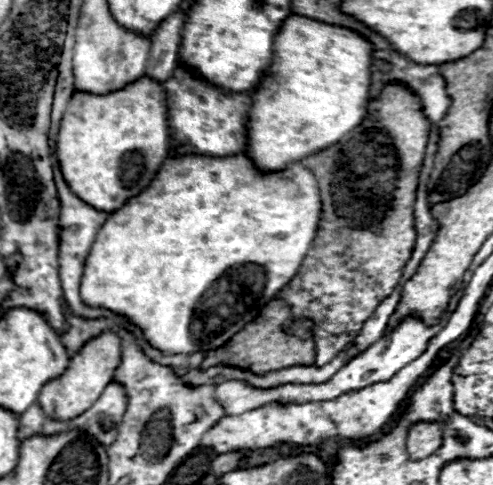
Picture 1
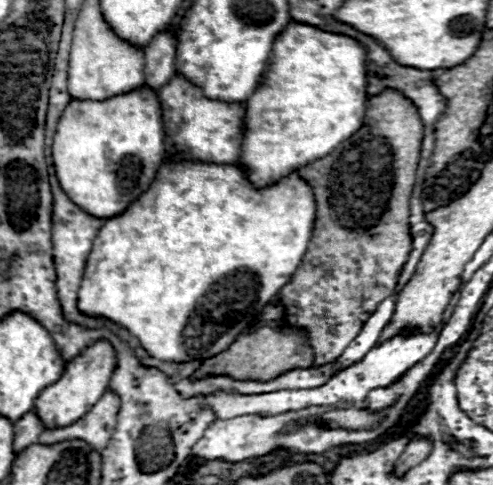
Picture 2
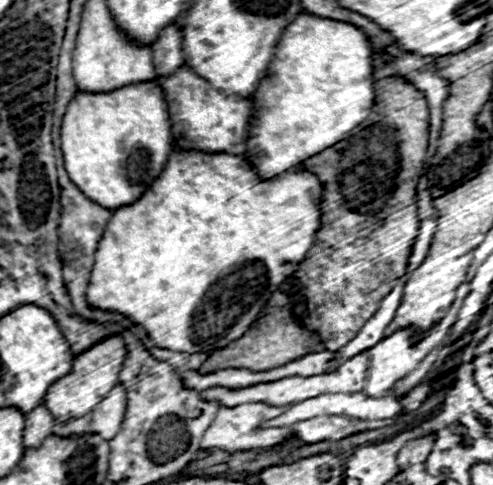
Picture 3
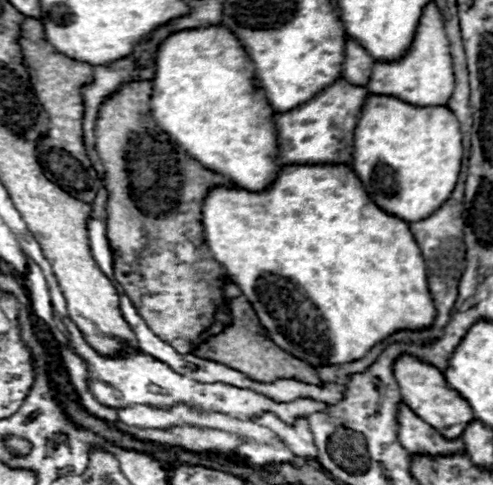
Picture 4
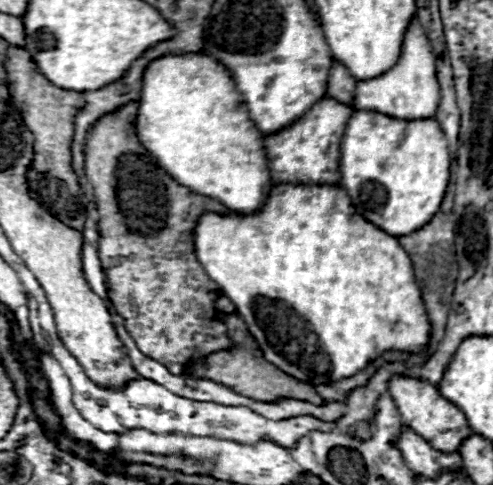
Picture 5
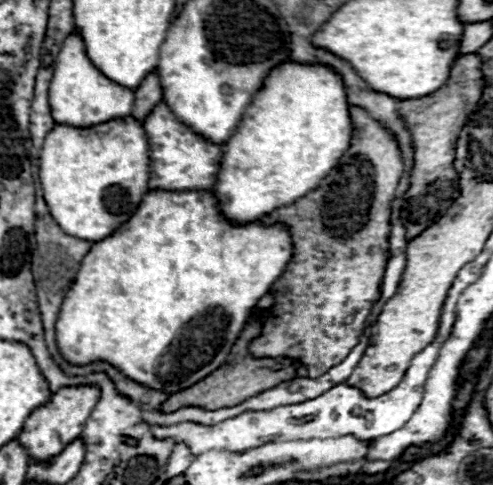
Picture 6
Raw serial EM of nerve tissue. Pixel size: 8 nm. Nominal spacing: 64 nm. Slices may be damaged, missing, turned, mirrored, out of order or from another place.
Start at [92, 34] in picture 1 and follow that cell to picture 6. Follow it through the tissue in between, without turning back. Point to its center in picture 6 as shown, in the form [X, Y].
[80, 95]

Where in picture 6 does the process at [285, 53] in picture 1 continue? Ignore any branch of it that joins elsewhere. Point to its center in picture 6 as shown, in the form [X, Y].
[291, 136]

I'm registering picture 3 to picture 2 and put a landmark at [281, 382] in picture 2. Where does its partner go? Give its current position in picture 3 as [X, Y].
[295, 364]

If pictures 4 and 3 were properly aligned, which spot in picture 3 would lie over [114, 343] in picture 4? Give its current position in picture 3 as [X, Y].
[401, 343]

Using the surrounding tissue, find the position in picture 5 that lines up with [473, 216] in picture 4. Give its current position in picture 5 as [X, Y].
[459, 222]

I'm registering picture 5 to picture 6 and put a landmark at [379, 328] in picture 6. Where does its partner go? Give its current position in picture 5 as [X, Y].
[113, 328]

